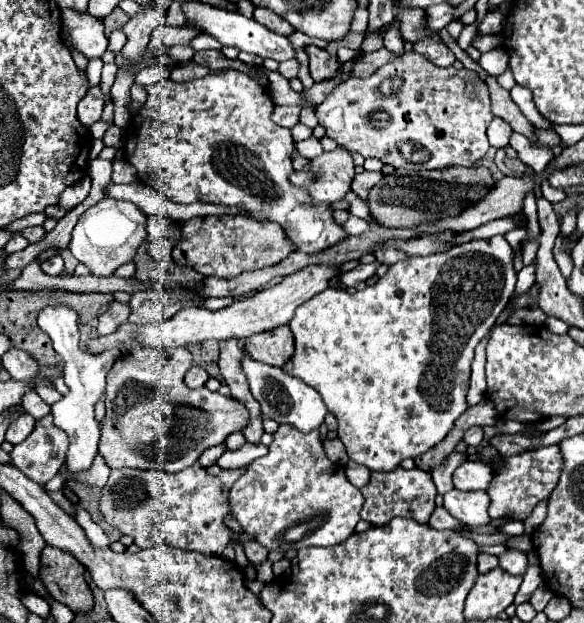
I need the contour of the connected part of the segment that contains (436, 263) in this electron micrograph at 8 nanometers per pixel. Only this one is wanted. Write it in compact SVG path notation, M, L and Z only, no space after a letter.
M504 235L460 243L460 245L454 245L450 251L428 255L428 257L408 257L400 263L390 265L388 273L384 277L380 277L378 283L372 287L356 291L354 295L346 293L344 289L328 287L324 293L318 293L316 297L312 297L304 305L300 305L294 313L294 319L290 321L290 329L296 339L296 351L282 369L288 375L302 379L304 383L314 387L322 395L326 407L338 419L338 439L344 443L348 457L352 461L368 467L370 471L392 471L404 459L408 459L408 457L414 459L420 453L426 453L430 447L438 445L450 433L450 429L454 427L454 421L460 417L460 413L464 413L464 409L468 407L466 393L468 393L468 385L470 385L470 363L474 359L474 349L476 349L478 341L496 323L496 319L504 311L504 307L508 305L510 297L514 295L514 287L516 287L514 249L510 247L510 243L506 241Z

